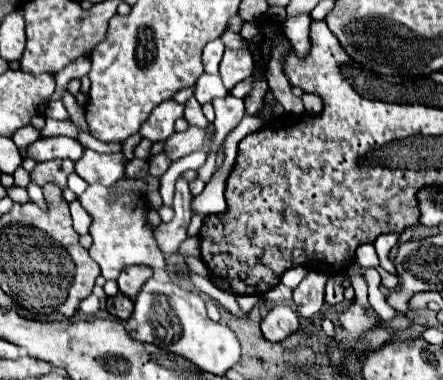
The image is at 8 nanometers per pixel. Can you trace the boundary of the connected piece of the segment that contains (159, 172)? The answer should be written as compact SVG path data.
M157 154L155 158L151 158L149 160L149 166L151 166L151 176L155 176L155 178L161 178L165 172L167 172L167 168L169 168L169 164L171 164L171 160L165 156L165 154Z

